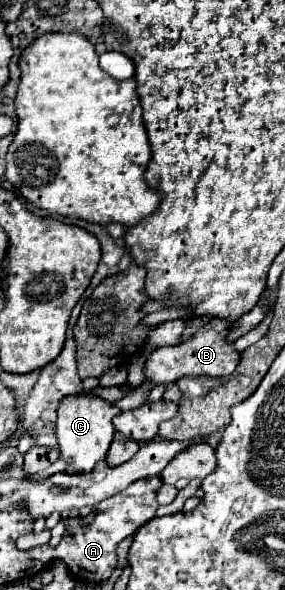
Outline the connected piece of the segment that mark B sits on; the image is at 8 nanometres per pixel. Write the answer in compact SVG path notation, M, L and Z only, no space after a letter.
M211 319L205 327L201 327L189 341L181 345L171 345L171 347L159 347L155 349L143 369L143 383L149 383L149 389L155 387L169 387L175 385L181 377L191 375L191 377L211 377L219 379L225 375L231 375L233 369L237 367L239 353L233 349L233 345L225 343L225 337L229 333L229 323L223 323L221 319Z

